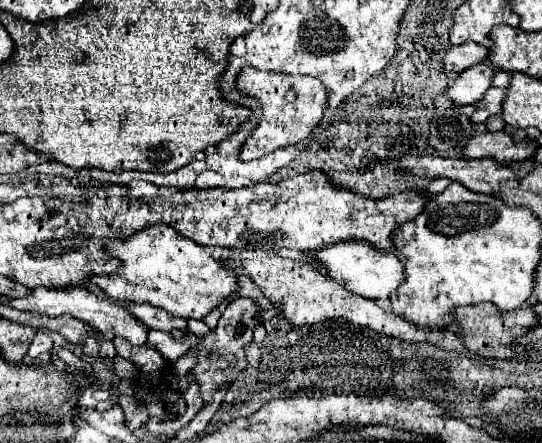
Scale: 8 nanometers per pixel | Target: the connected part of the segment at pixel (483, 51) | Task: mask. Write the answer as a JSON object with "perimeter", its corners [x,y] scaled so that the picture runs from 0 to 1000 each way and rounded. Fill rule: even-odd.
{"perimeter":[[[865,95],[851,104],[832,104],[821,135],[821,163],[854,163],[858,153],[869,153],[873,144],[887,144],[902,131],[902,108]]]}

